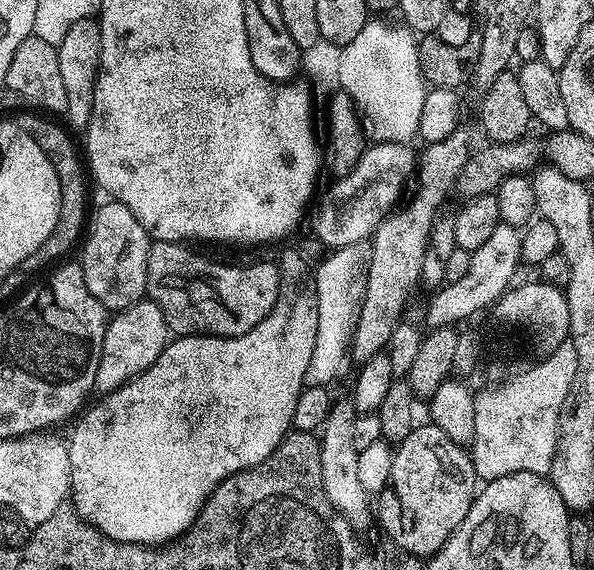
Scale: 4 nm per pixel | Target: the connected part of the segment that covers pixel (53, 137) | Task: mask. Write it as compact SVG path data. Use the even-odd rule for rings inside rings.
M22 113L17 116L17 119L21 123L26 123L26 129L22 134L28 135L32 141L36 141L36 145L40 145L40 149L44 149L44 157L48 157L48 161L52 161L52 169L56 169L56 181L60 181L60 217L56 221L56 229L52 229L52 233L48 237L48 241L44 241L44 245L40 245L40 249L36 249L36 253L32 253L32 257L24 257L20 271L21 274L26 275L34 275L41 267L49 268L51 265L57 264L59 260L66 257L61 257L61 255L66 255L74 246L74 250L79 246L84 235L84 228L88 223L86 202L90 199L90 191L86 188L88 171L84 166L84 159L79 148L77 151L73 141L70 140L69 133L71 134L71 132L65 126L57 127L50 120L53 118L38 115Z

